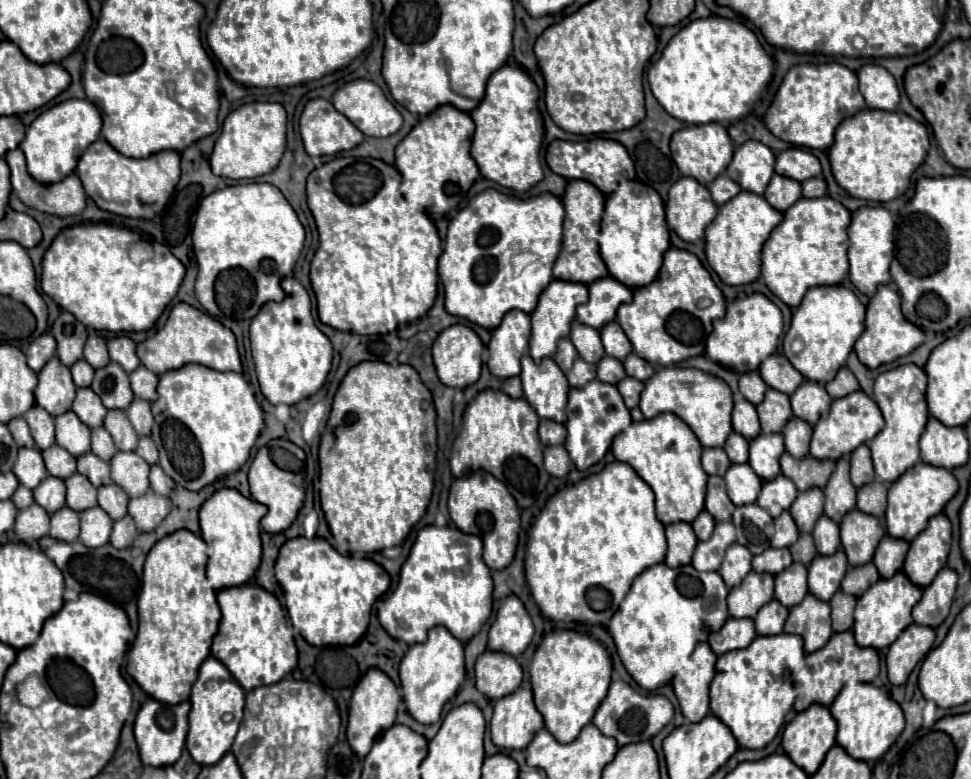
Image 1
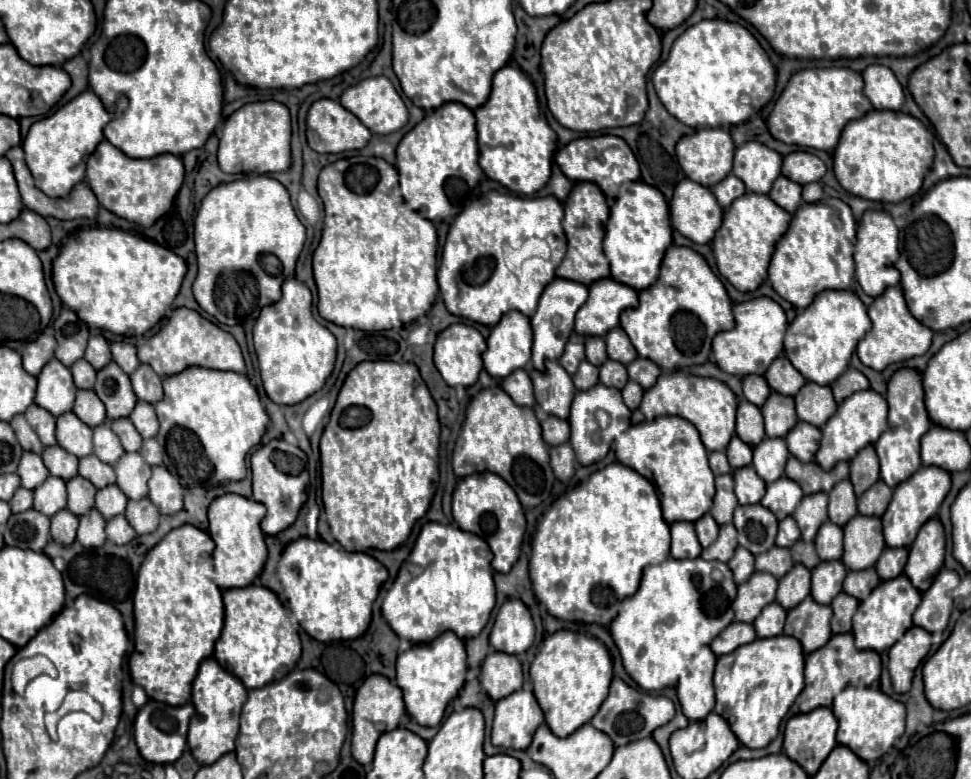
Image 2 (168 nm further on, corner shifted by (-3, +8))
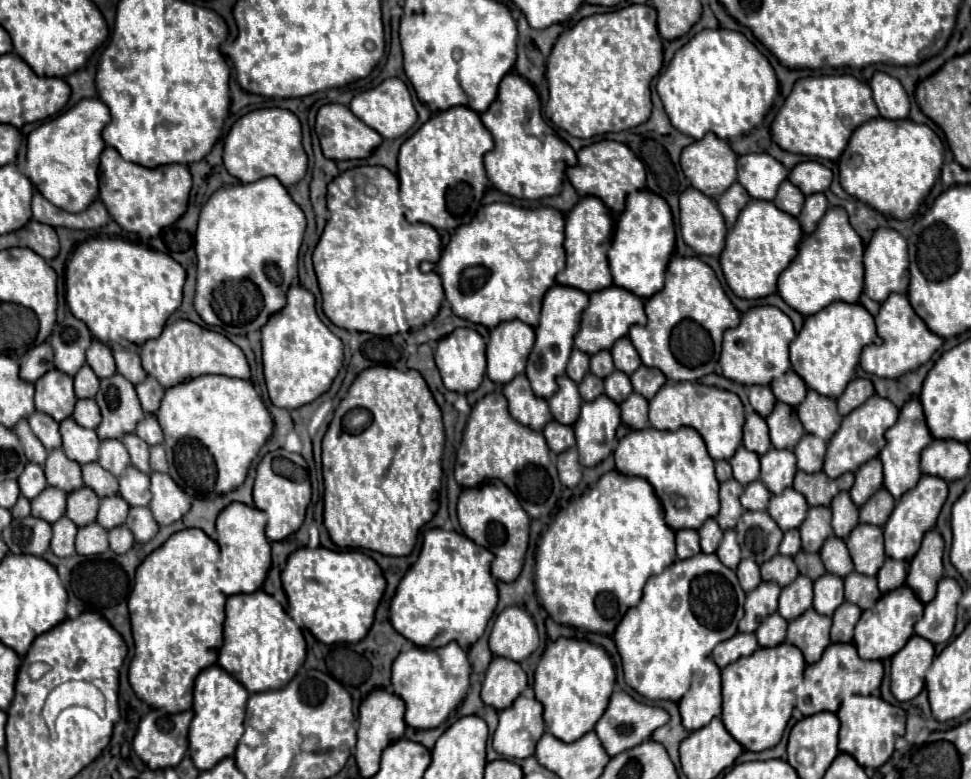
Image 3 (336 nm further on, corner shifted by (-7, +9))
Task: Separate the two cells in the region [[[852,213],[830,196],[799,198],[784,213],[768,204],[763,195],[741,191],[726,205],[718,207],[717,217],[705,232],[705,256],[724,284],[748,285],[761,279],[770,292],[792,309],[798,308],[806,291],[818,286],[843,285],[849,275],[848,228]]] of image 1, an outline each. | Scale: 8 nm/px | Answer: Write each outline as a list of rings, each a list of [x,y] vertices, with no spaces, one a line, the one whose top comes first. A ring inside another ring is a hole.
[[[741,191],[726,205],[718,207],[717,217],[705,232],[705,256],[724,284],[748,285],[761,277],[761,253],[770,233],[782,223],[783,213],[768,204],[763,195]]]
[[[830,196],[822,198],[799,198],[788,210],[784,211],[782,223],[772,230],[770,237],[766,239],[761,253],[761,277],[763,284],[770,292],[792,309],[798,308],[806,291],[818,286],[843,285],[849,275],[848,259],[848,228],[851,224],[852,213],[836,202]]]

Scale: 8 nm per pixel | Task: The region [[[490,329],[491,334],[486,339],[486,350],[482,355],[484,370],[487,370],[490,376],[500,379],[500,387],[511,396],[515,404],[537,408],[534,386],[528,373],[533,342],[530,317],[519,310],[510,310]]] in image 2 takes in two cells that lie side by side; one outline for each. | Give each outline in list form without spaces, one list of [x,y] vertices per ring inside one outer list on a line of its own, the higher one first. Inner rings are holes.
[[[510,310],[490,329],[482,355],[484,370],[502,379],[514,370],[529,368],[533,342],[530,317],[519,310]]]
[[[528,368],[514,370],[509,376],[500,379],[500,387],[511,396],[515,404],[537,408]]]

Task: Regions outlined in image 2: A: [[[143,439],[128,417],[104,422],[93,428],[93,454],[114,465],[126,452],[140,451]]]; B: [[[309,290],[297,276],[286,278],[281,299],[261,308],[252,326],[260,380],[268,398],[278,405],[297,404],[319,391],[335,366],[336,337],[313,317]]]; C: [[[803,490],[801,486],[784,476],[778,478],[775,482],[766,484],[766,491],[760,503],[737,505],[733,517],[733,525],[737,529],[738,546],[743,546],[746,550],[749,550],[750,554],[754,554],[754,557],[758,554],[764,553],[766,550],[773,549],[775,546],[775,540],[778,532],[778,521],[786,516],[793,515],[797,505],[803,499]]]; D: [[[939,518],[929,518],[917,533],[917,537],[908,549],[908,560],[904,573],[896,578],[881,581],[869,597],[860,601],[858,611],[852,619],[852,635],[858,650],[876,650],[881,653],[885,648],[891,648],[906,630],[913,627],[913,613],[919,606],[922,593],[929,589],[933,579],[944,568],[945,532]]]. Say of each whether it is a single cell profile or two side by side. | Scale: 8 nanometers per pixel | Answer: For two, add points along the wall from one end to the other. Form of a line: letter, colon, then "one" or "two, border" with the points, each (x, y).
A: two, border (109, 422), (110, 429), (126, 451)
B: one
C: two, border (760, 503), (768, 507), (778, 520)
D: two, border (904, 572), (908, 580), (921, 593)

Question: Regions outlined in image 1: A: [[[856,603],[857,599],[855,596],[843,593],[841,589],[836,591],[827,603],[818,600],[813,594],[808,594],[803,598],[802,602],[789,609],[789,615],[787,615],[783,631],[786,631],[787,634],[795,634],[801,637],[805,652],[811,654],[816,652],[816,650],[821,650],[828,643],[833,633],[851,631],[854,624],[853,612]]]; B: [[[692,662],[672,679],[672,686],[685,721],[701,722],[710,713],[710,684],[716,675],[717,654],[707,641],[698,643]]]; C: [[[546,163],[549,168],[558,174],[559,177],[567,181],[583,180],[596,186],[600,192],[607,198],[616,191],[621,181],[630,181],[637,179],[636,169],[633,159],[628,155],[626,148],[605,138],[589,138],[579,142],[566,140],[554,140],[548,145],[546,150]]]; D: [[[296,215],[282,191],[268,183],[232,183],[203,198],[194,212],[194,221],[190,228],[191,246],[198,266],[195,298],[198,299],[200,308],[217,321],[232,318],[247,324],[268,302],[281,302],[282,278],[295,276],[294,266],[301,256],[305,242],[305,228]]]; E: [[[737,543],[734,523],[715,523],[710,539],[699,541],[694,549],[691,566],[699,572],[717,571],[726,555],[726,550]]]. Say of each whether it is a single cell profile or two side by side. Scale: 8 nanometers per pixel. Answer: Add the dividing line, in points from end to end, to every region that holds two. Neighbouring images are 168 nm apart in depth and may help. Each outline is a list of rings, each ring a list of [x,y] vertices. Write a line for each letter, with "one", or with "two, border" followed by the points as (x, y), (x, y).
A: two, border (827, 603), (830, 608), (830, 624), (833, 632)
B: one
C: one
D: one
E: one

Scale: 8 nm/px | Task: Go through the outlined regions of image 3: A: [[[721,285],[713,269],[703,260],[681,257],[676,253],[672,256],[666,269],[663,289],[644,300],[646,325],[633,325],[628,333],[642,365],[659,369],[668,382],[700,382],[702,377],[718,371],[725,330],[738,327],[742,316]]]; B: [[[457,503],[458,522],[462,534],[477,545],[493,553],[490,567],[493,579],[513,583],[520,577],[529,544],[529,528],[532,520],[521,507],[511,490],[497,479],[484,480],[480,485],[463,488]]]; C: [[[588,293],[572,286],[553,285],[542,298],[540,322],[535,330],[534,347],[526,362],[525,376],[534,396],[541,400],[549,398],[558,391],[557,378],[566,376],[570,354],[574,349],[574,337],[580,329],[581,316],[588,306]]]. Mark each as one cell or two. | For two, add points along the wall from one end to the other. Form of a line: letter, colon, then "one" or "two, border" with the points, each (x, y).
A: one
B: one
C: one

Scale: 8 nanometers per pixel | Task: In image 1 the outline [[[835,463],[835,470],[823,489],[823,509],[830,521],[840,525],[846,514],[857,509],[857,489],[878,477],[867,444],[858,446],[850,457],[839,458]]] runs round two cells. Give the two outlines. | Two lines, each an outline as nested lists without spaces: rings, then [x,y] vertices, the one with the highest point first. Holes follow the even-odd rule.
[[[867,444],[858,446],[858,448],[850,454],[849,462],[850,478],[855,488],[860,489],[865,484],[869,484],[878,478],[877,475],[875,475],[871,451]]]
[[[849,457],[839,458],[835,463],[835,470],[823,489],[825,498],[823,509],[824,515],[830,518],[830,521],[840,525],[846,514],[857,509],[857,488],[852,485],[850,478]]]

